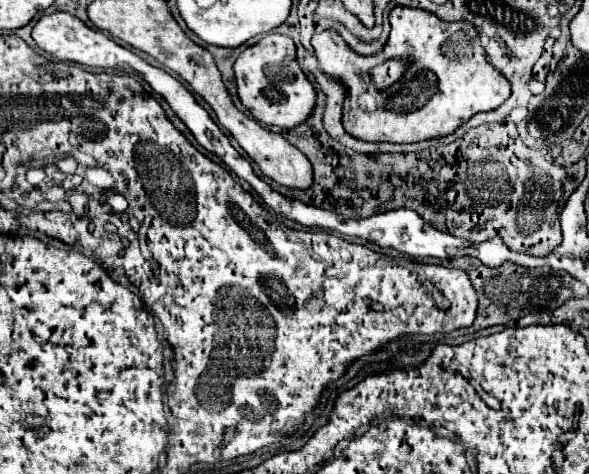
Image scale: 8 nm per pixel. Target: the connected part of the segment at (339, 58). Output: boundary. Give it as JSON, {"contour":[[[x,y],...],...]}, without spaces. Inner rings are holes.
{"contour":[[[396,5],[390,11],[390,37],[384,45],[382,51],[374,53],[374,55],[366,55],[362,57],[360,53],[354,53],[340,37],[340,33],[336,33],[334,29],[326,29],[322,33],[316,33],[312,37],[312,47],[314,53],[320,61],[320,69],[326,71],[332,77],[342,79],[342,83],[348,89],[346,101],[344,101],[344,129],[362,141],[388,141],[388,143],[418,143],[424,139],[436,139],[436,137],[444,137],[454,133],[462,123],[466,123],[472,115],[480,113],[480,111],[494,111],[496,107],[500,107],[512,93],[510,89],[510,81],[506,81],[506,77],[502,77],[502,73],[498,73],[498,69],[494,69],[494,65],[490,65],[490,61],[486,61],[486,51],[482,49],[482,43],[478,41],[478,29],[474,25],[466,23],[448,23],[440,17],[436,17],[434,13],[430,15],[428,11],[422,9],[414,9],[414,7],[404,7],[404,5]],[[386,59],[410,59],[412,65],[410,69],[418,69],[420,75],[416,75],[414,79],[402,79],[396,83],[396,87],[388,89],[388,91],[376,91],[370,85],[368,79],[368,69],[386,61]]]}

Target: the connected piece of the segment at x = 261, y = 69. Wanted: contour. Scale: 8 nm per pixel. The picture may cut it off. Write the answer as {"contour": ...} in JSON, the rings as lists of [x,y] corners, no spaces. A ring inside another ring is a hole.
{"contour":[[[268,33],[256,45],[240,53],[234,63],[238,97],[242,105],[258,119],[262,125],[276,125],[282,129],[292,129],[308,121],[316,107],[316,87],[304,75],[296,61],[296,45],[288,35]]]}

